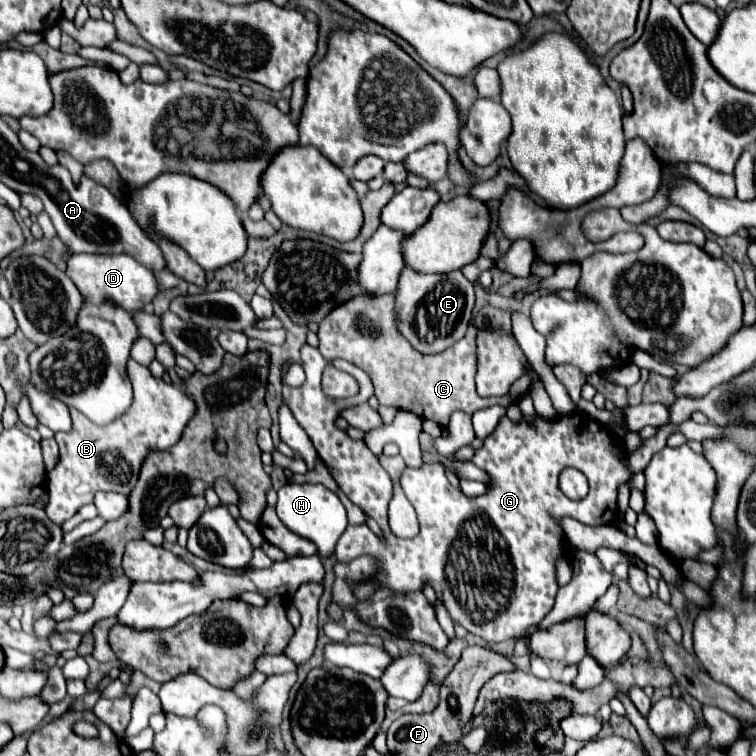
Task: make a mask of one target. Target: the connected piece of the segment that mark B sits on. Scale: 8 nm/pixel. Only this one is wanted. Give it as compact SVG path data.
M132 358L128 360L128 376L134 388L134 402L128 408L126 416L120 416L114 424L96 426L90 424L80 412L72 412L72 432L58 432L56 442L60 446L60 460L48 474L48 494L50 502L46 514L62 524L78 508L90 504L98 490L102 492L120 492L130 494L136 486L142 462L146 456L156 450L166 450L174 446L186 424L196 414L196 404L176 386L166 384L150 374L150 370Z

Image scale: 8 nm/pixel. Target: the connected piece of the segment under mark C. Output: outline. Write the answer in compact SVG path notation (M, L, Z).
M394 294L376 298L358 296L338 304L322 318L318 324L318 350L326 360L342 358L362 368L372 378L380 404L410 410L422 418L430 418L446 426L454 410L474 414L492 402L490 398L480 398L476 394L476 334L478 330L470 324L466 336L458 340L458 344L440 354L426 356L414 350L408 340L402 340L402 334L398 332L394 320Z

